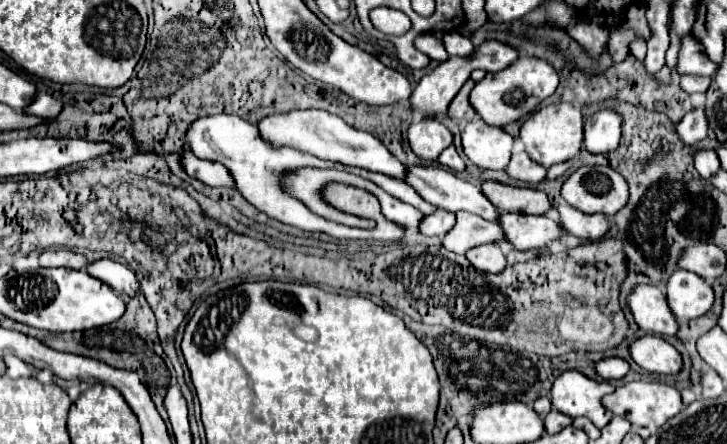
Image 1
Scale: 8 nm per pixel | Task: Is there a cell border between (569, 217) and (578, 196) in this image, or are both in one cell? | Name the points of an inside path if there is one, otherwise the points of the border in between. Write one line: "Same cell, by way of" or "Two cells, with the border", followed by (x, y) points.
Two cells, with the border (561, 199), (564, 199), (570, 206), (577, 208), (580, 212), (584, 212), (584, 214), (602, 213), (607, 215)

